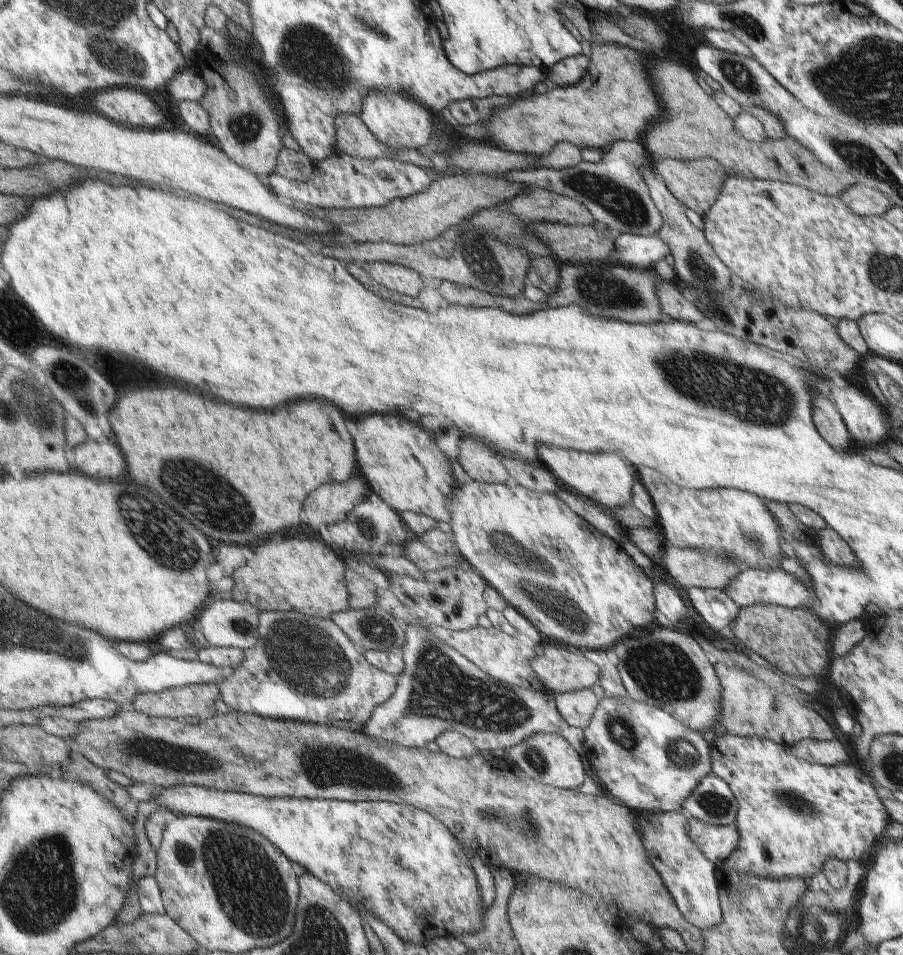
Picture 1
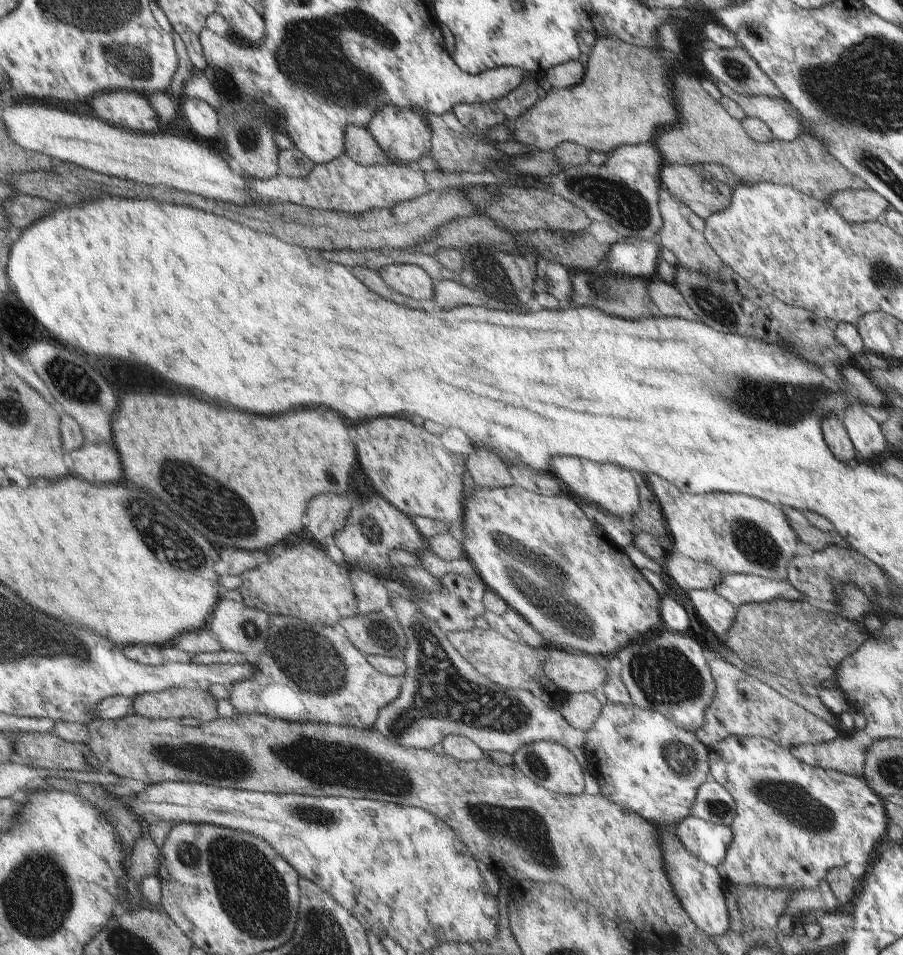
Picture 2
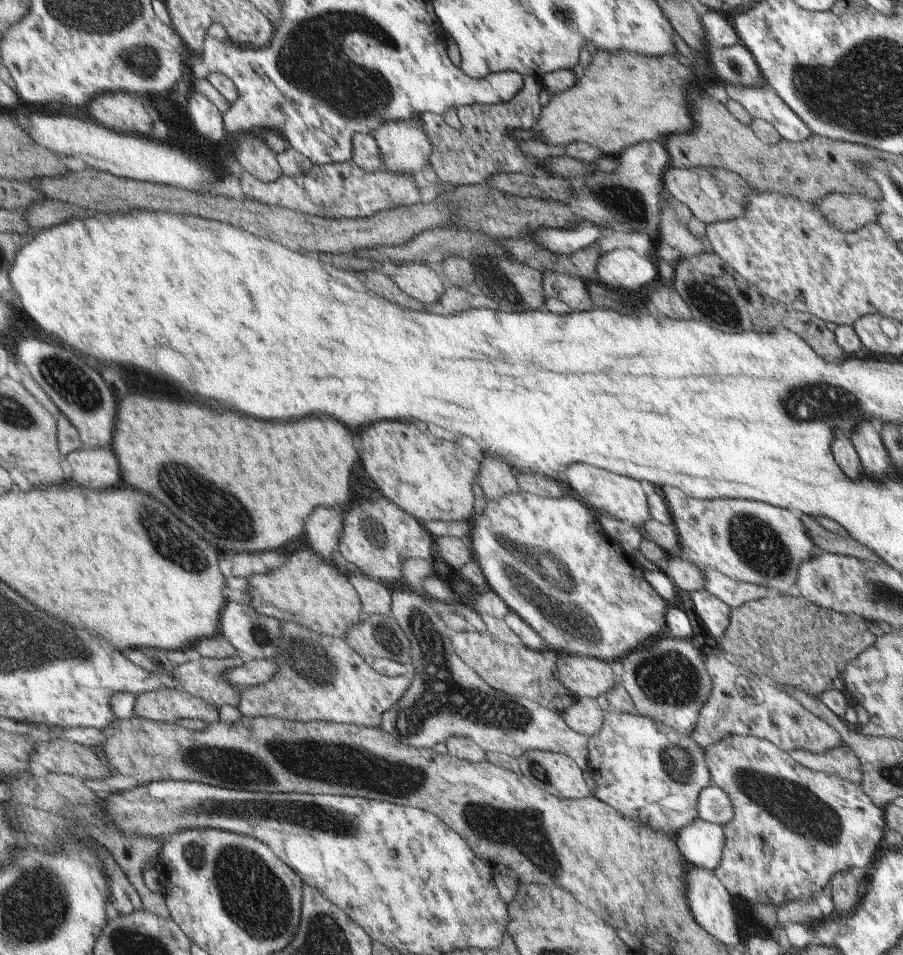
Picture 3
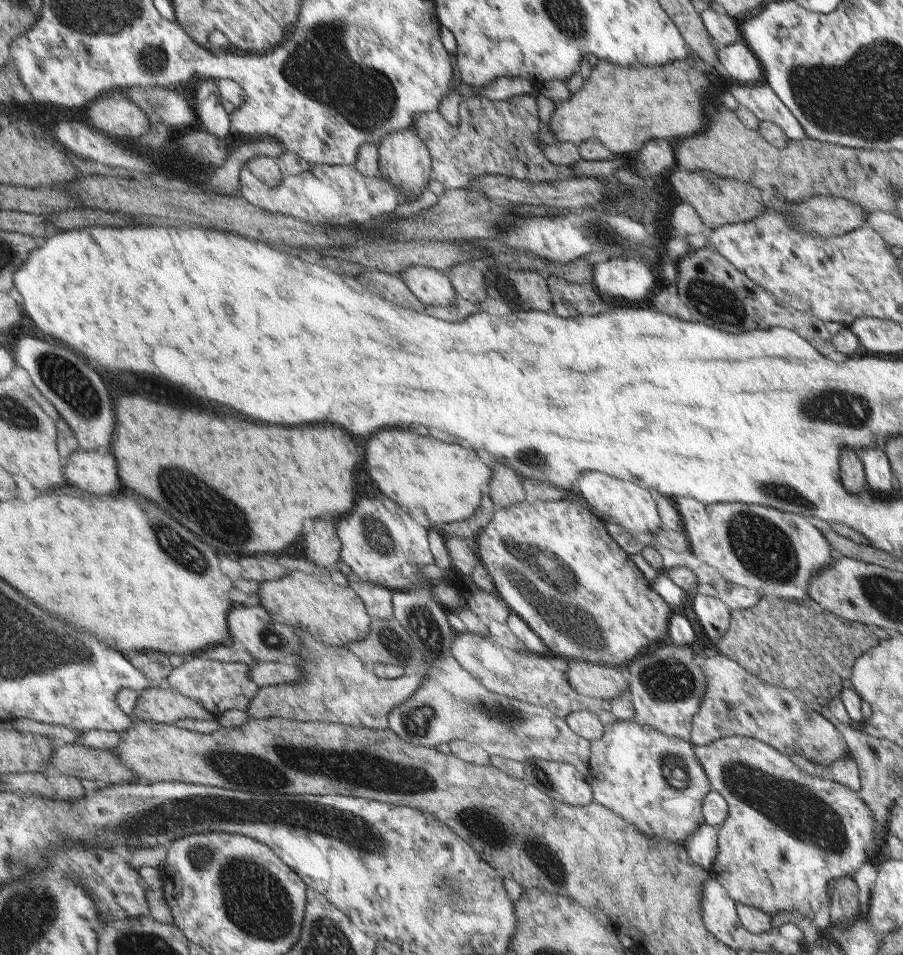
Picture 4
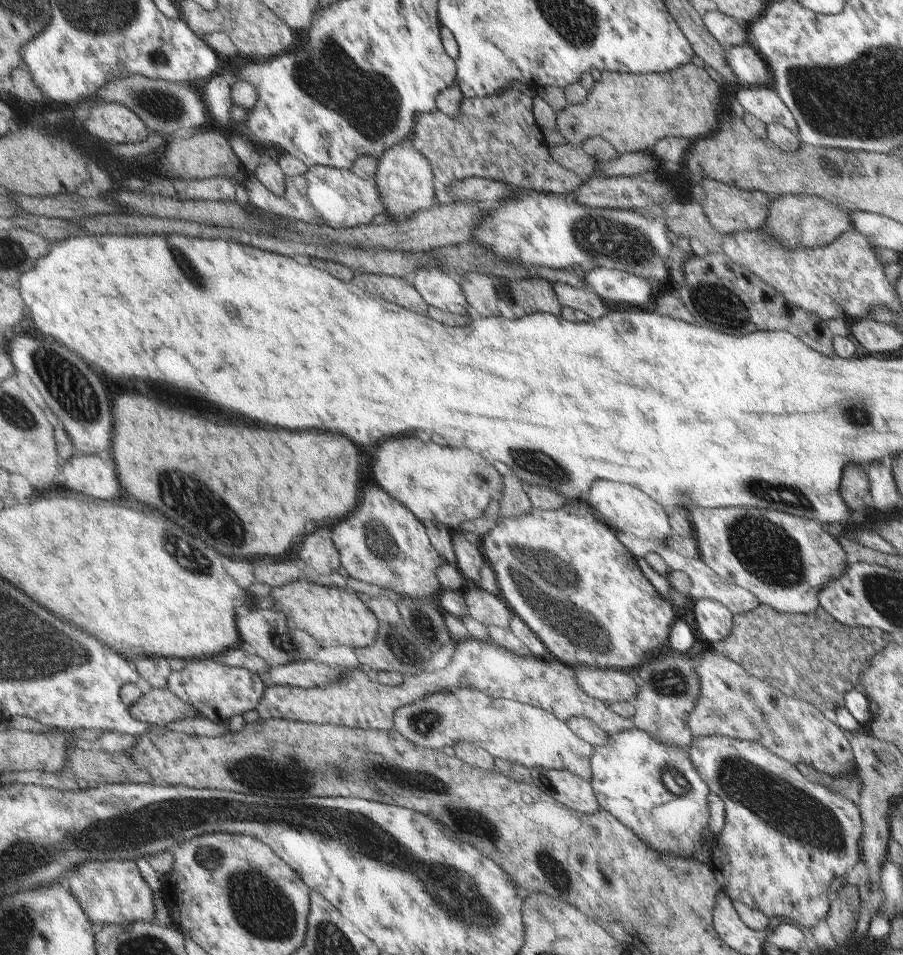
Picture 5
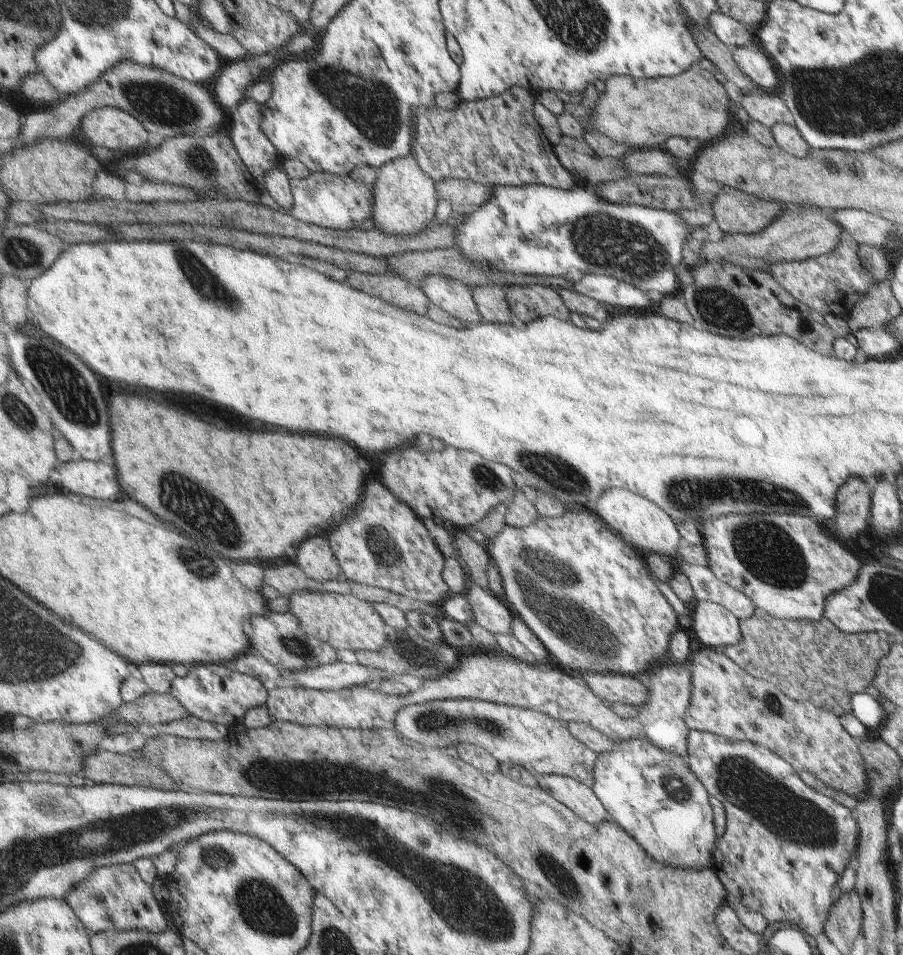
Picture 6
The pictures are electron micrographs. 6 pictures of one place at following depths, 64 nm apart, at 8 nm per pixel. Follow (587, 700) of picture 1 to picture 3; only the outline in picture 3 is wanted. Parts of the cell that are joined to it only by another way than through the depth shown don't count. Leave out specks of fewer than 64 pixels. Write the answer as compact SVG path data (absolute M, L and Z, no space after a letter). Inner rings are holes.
M575 698L575 704L565 708L561 716L571 730L591 738L603 724L605 712L599 708L595 698Z

